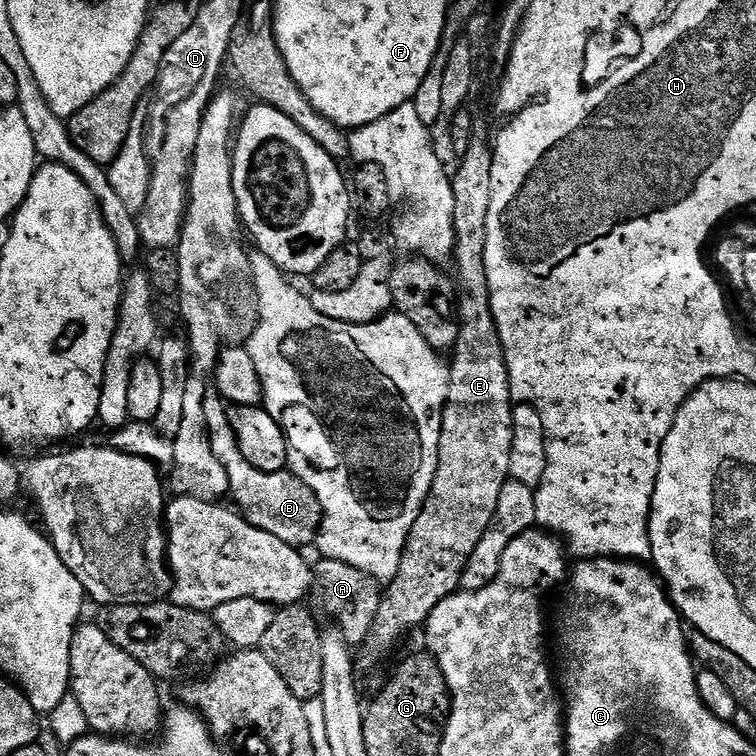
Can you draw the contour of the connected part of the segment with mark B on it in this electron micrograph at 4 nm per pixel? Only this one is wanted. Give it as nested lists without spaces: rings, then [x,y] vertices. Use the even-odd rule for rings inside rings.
[[[210,390],[204,399],[206,406],[206,426],[210,430],[210,446],[214,446],[214,456],[222,466],[226,466],[226,474],[230,474],[228,491],[231,499],[236,499],[235,507],[244,519],[249,520],[258,530],[266,530],[266,534],[274,534],[274,538],[282,538],[291,548],[307,549],[315,545],[320,534],[320,521],[324,519],[324,511],[320,509],[318,498],[302,478],[298,478],[291,470],[283,472],[263,472],[258,466],[250,466],[246,458],[242,458],[242,450],[238,450],[238,442],[234,430],[230,426],[229,405],[220,393]]]

